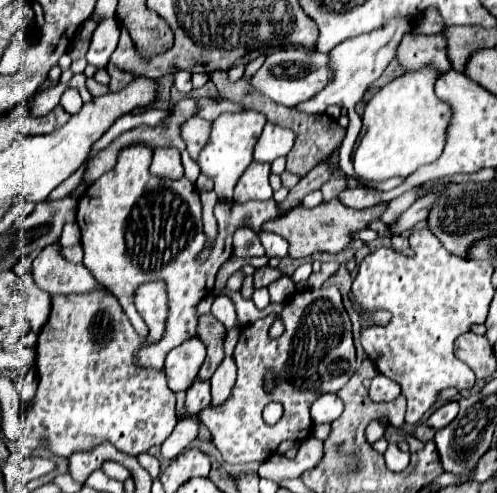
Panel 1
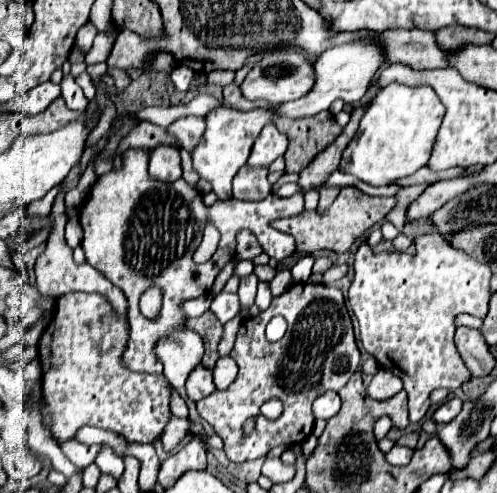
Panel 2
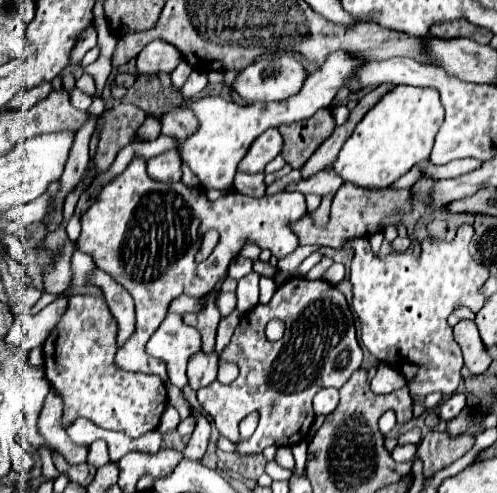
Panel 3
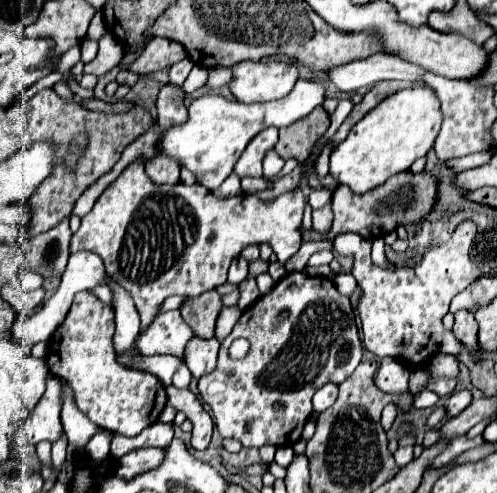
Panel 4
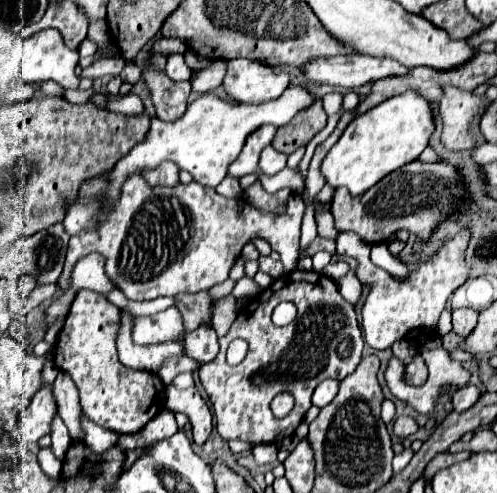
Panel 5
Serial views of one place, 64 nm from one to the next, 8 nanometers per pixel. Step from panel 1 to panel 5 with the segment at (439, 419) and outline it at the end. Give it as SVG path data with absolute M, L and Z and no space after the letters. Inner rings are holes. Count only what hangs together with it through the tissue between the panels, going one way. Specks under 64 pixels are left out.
M464 386L464 388L458 388L458 390L452 394L454 410L456 410L456 412L464 412L464 410L472 408L472 404L476 404L478 398L480 398L480 392L478 392L476 386Z

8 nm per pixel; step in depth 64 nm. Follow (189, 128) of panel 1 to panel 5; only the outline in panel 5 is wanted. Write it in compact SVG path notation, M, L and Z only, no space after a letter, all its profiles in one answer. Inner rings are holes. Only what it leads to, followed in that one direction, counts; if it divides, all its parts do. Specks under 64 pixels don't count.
M152 64L144 66L144 80L152 92L152 102L156 108L156 116L164 122L174 122L186 112L186 100L190 94L190 84L176 84L168 80L166 74L152 68Z

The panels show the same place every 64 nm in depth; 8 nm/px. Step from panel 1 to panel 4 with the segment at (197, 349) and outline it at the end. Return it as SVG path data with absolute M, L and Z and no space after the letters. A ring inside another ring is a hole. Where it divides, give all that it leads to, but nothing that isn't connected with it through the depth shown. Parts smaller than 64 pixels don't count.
M178 310L162 312L148 332L138 338L142 354L172 354L184 358L186 344L194 338L194 330L182 320ZM180 364L180 368L174 372L174 380L172 380L172 384L174 384L176 388L188 388L190 380L192 380L192 376L190 376L186 364Z

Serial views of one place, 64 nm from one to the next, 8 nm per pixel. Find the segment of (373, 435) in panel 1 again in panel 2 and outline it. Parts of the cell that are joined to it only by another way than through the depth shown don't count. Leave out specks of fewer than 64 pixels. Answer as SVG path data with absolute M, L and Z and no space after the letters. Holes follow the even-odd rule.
M388 416L378 418L378 420L374 422L374 436L376 436L376 440L382 440L382 438L388 434L390 428L392 428L392 420L388 420Z

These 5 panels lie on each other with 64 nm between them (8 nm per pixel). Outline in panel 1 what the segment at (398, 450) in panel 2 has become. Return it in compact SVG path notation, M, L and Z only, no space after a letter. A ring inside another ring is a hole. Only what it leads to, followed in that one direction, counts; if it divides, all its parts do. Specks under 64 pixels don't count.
M388 444L388 450L384 452L384 456L386 456L386 464L388 464L388 468L392 468L392 472L402 472L410 462L410 452L402 452L396 444Z

